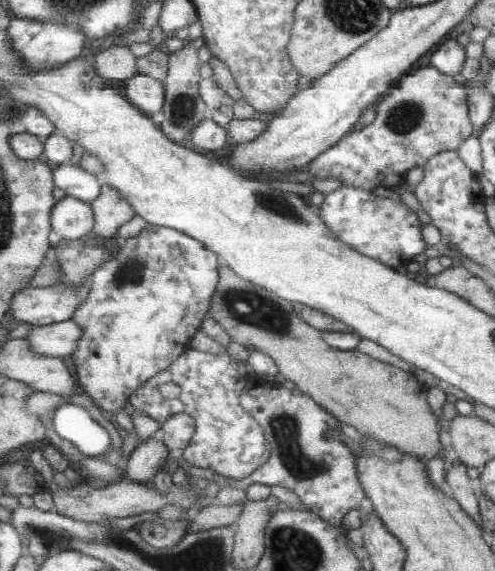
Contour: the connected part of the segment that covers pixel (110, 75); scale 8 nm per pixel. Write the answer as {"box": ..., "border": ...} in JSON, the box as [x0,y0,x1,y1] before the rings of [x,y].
{"box":[95,46,138,80],"border":[[[129,46],[108,47],[95,58],[98,73],[108,80],[128,80],[138,73],[138,57]]]}

